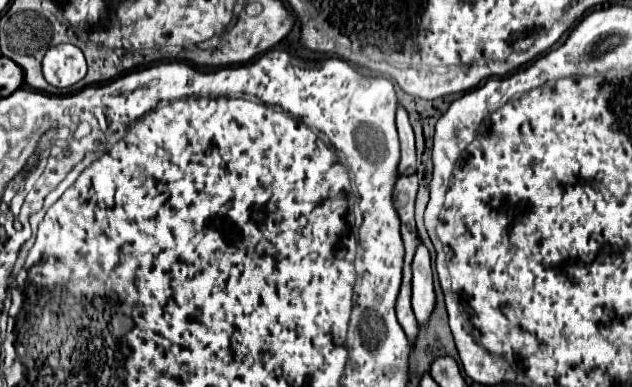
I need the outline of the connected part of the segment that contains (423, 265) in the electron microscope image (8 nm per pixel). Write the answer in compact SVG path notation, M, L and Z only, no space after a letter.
M419 243L413 259L413 311L419 325L425 325L435 309L435 289L431 275L431 259L423 243Z

